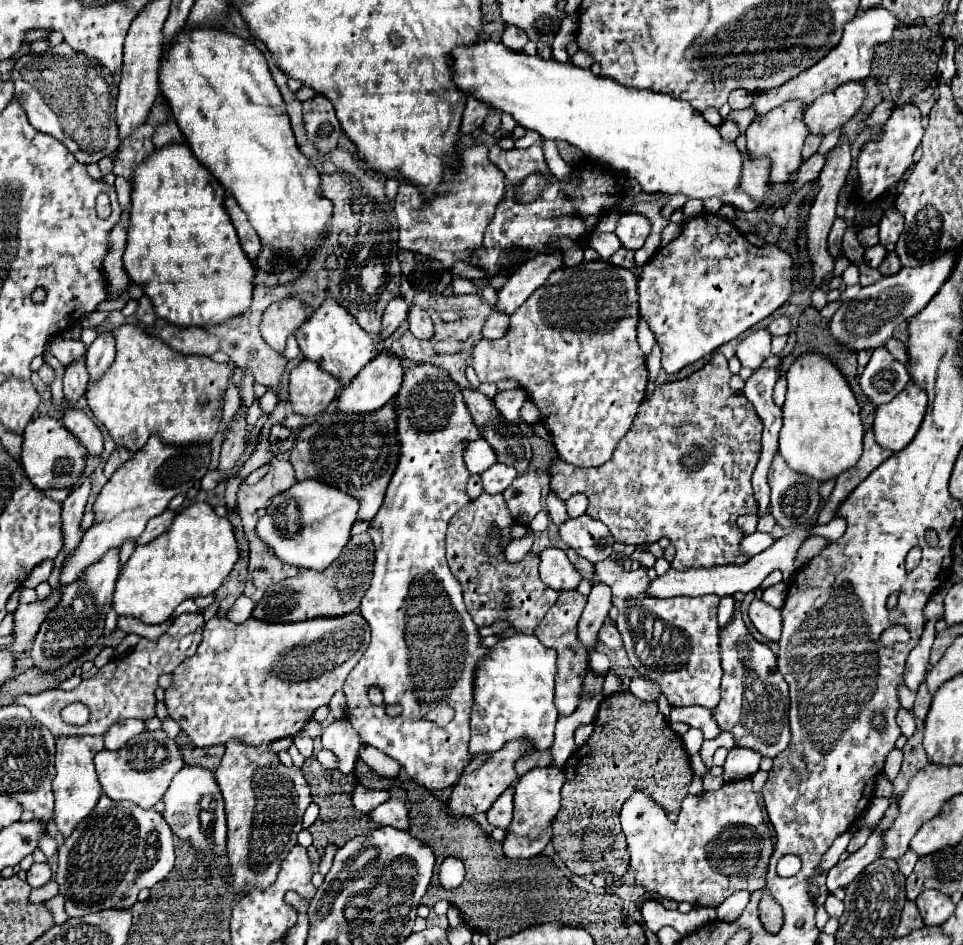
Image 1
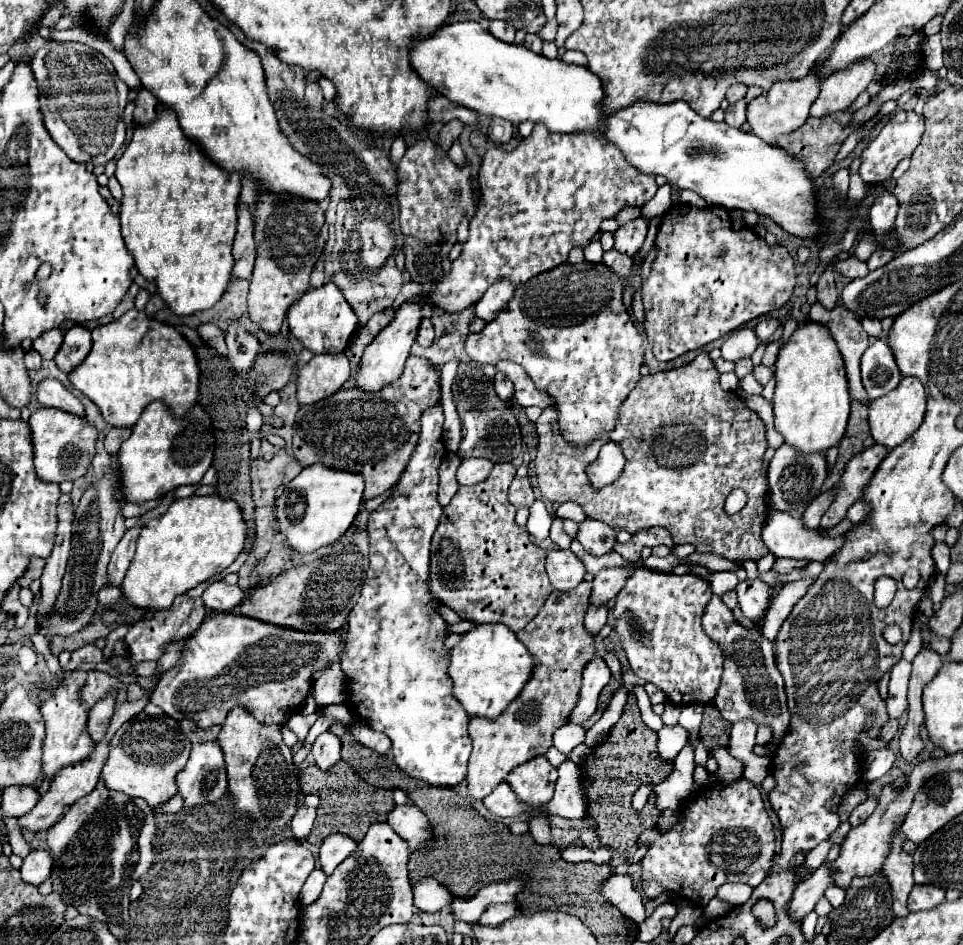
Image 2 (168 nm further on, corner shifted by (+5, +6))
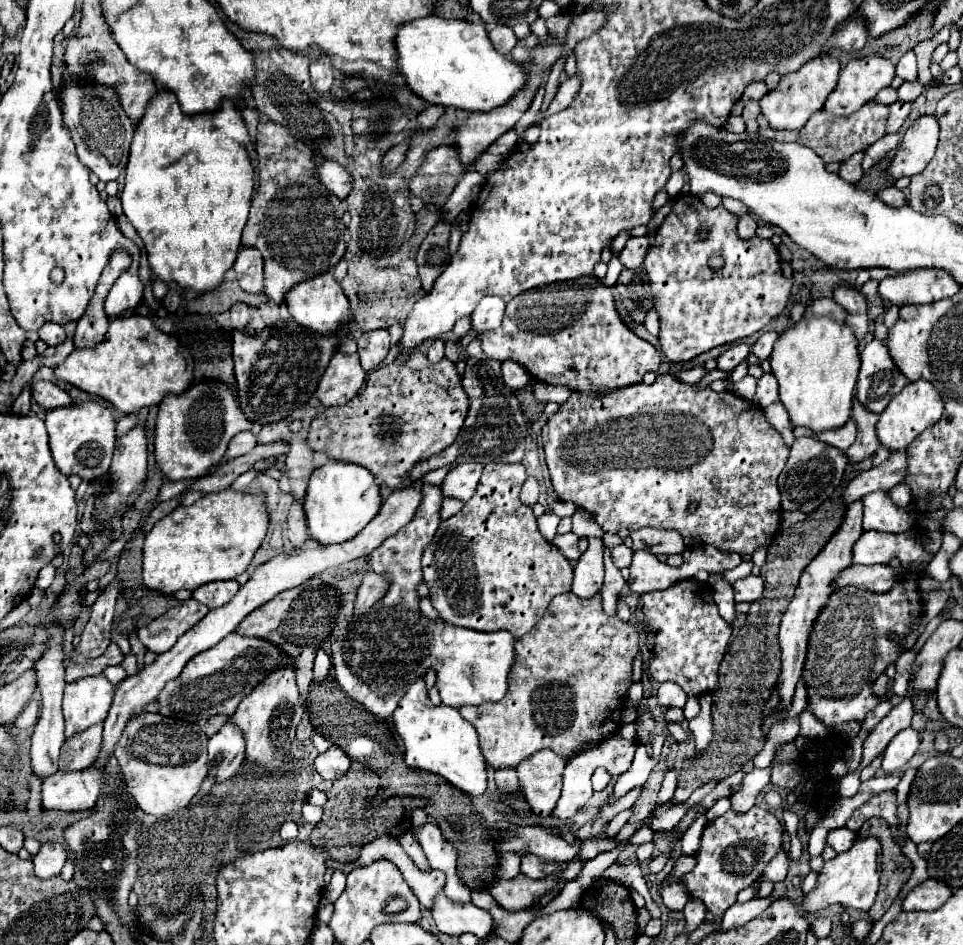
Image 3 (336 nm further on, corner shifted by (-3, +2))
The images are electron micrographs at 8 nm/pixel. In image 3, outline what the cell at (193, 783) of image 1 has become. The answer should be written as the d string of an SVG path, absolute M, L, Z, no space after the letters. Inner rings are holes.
M226 722L210 740L208 740L208 766L210 776L216 776L216 782L226 782L236 774L244 762L244 734L232 722Z

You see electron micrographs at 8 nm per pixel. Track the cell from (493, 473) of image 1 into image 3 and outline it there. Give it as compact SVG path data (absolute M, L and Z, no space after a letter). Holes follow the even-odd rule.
M464 462L458 464L452 472L448 472L448 476L442 482L442 496L444 498L458 498L458 500L470 500L480 476L482 476L484 466L482 464L474 464L474 462Z

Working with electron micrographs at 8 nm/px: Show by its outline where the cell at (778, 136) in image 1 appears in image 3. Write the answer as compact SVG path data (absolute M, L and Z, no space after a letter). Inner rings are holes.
M824 54L820 56L820 60L810 60L808 64L804 64L804 68L798 68L796 72L782 76L778 82L778 88L770 90L760 100L762 114L776 130L800 130L814 112L824 108L828 94L836 88L838 72L840 72L840 62L836 56Z

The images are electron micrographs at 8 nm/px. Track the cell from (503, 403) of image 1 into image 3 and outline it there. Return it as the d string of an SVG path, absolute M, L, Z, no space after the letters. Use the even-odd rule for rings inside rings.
M514 360L502 362L502 378L504 378L506 386L512 388L512 390L520 390L530 382L528 370L522 364L516 364Z

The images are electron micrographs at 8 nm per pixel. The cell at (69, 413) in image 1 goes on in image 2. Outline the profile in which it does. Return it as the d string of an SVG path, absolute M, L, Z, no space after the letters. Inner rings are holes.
M48 378L48 380L42 380L38 384L38 390L36 390L36 398L42 406L48 406L48 408L58 408L58 410L64 410L64 412L70 412L78 418L86 418L86 412L84 412L84 406L82 402L72 394L68 392L58 380L54 378Z

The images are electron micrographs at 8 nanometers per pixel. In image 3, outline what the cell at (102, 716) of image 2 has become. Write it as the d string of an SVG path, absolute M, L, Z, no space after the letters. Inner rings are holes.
M96 724L84 732L72 736L72 740L64 742L60 752L60 770L84 770L88 768L100 754L102 744L102 724Z

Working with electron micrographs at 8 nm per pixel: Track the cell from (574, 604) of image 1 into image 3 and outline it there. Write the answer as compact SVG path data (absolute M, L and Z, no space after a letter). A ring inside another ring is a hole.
M560 594L546 608L542 620L516 640L512 676L508 696L492 704L478 704L460 708L460 714L476 728L480 736L480 748L486 762L492 768L518 766L520 760L532 756L542 748L550 748L562 758L580 750L586 744L604 742L622 726L622 708L626 704L628 688L632 686L632 662L638 654L640 630L634 624L622 622L616 616L606 616L602 598L576 598L576 594Z

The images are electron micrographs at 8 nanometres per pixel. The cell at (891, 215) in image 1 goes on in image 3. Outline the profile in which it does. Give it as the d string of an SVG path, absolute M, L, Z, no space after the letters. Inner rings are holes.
M890 186L890 188L884 188L880 192L880 198L888 204L888 206L894 206L894 208L900 208L906 204L906 196L902 190L898 190L896 186Z

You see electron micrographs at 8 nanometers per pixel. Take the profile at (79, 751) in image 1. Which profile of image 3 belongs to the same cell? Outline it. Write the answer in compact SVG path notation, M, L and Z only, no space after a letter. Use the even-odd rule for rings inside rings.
M104 674L86 676L66 684L62 712L66 720L66 738L94 724L102 724L108 716L116 686Z

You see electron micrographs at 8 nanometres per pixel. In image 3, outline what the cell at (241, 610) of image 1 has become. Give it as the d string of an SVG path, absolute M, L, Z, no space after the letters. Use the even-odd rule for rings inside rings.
M216 580L210 584L202 584L200 588L194 588L192 598L206 604L208 608L218 608L222 604L228 604L238 592L238 588L240 584L236 580Z

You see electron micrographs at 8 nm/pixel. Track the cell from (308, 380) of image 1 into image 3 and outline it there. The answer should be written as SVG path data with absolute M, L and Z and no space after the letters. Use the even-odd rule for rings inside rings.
M336 352L316 388L322 406L340 406L352 400L366 380L358 354Z

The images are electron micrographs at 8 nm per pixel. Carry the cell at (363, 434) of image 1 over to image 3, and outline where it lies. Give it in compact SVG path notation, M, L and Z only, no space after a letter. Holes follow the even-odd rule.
M414 348L408 354L400 354L392 364L380 366L370 372L366 386L344 406L326 408L316 420L312 420L308 444L316 452L324 452L332 460L346 460L366 466L380 484L390 486L392 490L400 488L416 462L430 458L452 444L458 430L464 424L468 414L468 396L460 384L460 374L456 364L450 360L440 360L432 364L426 360L426 354L420 348Z

